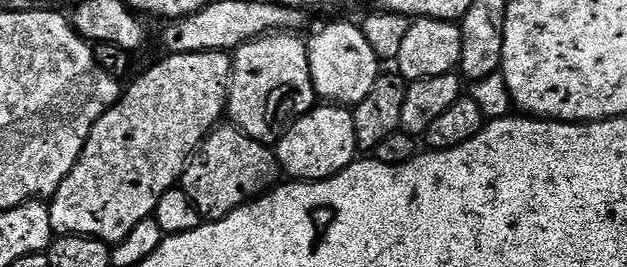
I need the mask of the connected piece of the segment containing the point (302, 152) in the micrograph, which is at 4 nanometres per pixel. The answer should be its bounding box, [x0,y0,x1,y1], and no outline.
[276,105,359,181]

